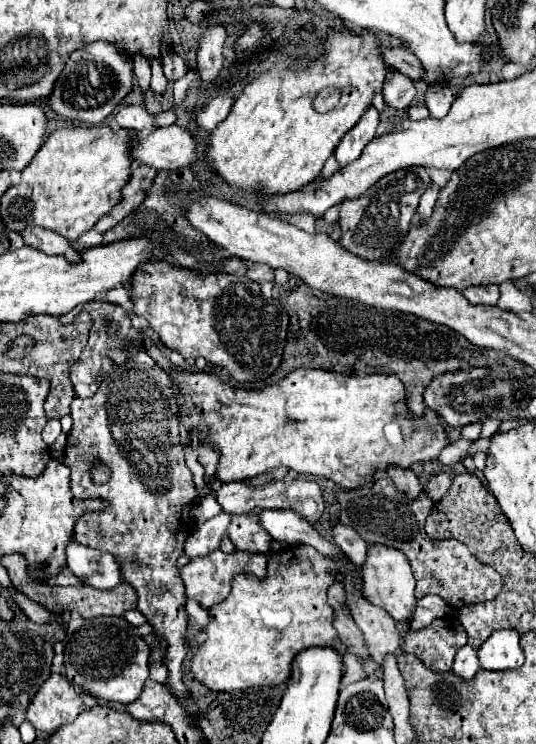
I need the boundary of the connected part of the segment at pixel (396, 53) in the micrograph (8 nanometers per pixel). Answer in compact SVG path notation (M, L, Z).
M388 47L384 51L384 59L388 63L392 63L396 71L402 71L412 81L418 81L418 79L424 77L424 67L422 67L420 59L412 51L408 51L404 47Z

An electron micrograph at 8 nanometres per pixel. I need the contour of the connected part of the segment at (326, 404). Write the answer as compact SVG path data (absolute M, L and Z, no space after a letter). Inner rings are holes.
M296 369L280 385L260 391L236 389L208 373L172 371L170 381L178 383L182 393L178 401L184 429L194 431L192 437L198 437L198 445L210 441L222 451L216 471L218 481L244 481L274 467L288 467L304 477L328 477L342 489L358 489L372 483L378 469L386 469L388 465L412 467L420 461L432 461L450 443L446 425L432 409L426 409L422 417L414 417L408 411L406 387L396 375L348 377L324 369ZM184 401L188 411L182 411Z

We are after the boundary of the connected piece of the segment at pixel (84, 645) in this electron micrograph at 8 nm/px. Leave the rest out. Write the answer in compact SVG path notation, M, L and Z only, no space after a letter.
M94 617L84 621L82 627L68 635L64 645L66 677L104 703L132 703L142 693L150 665L150 647L132 631L134 627L122 617Z

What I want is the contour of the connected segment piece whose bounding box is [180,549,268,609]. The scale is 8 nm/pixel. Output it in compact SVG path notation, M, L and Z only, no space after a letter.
M218 549L218 551L210 553L210 555L206 555L206 557L194 557L188 565L184 565L180 569L180 575L182 575L182 581L186 585L188 599L194 599L204 609L212 609L214 605L222 603L230 595L234 575L250 573L250 575L256 575L256 577L266 577L266 565L268 565L266 555L246 553L246 551L238 551L234 555L228 555L228 553Z

